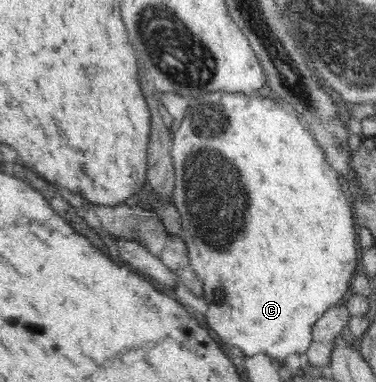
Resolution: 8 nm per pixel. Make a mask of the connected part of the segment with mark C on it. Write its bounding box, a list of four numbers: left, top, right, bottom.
[170,91,360,361]

